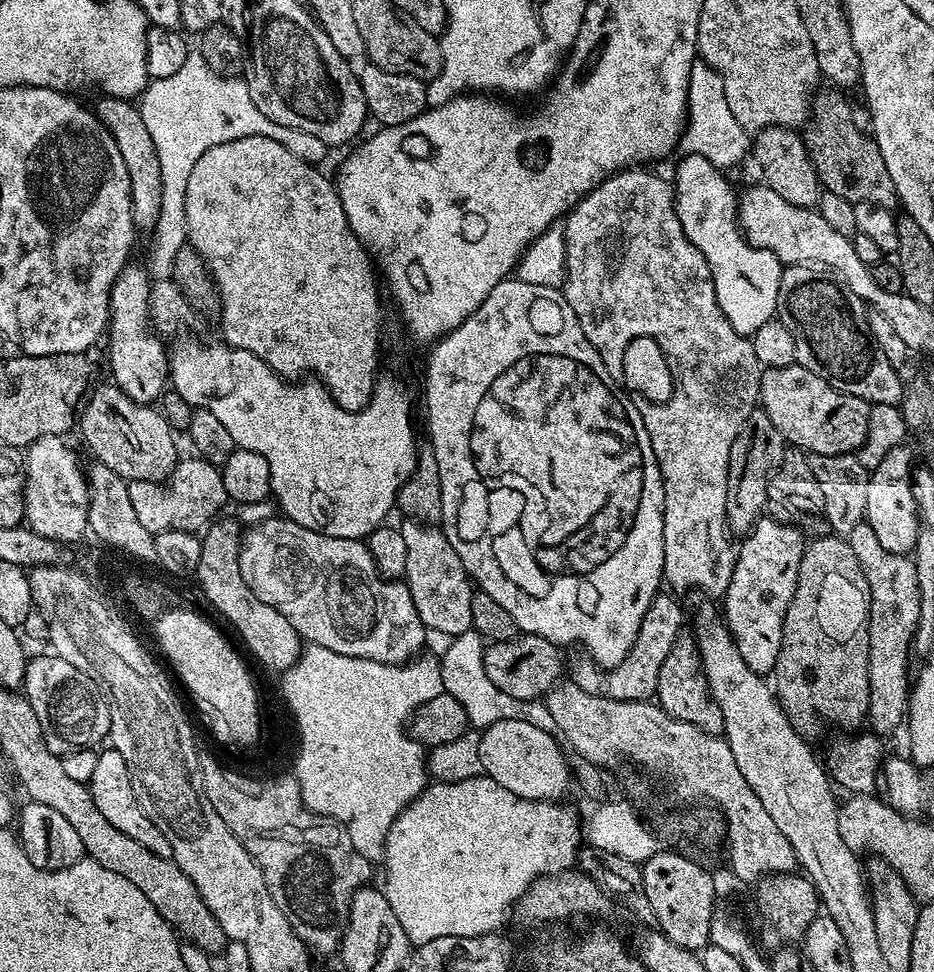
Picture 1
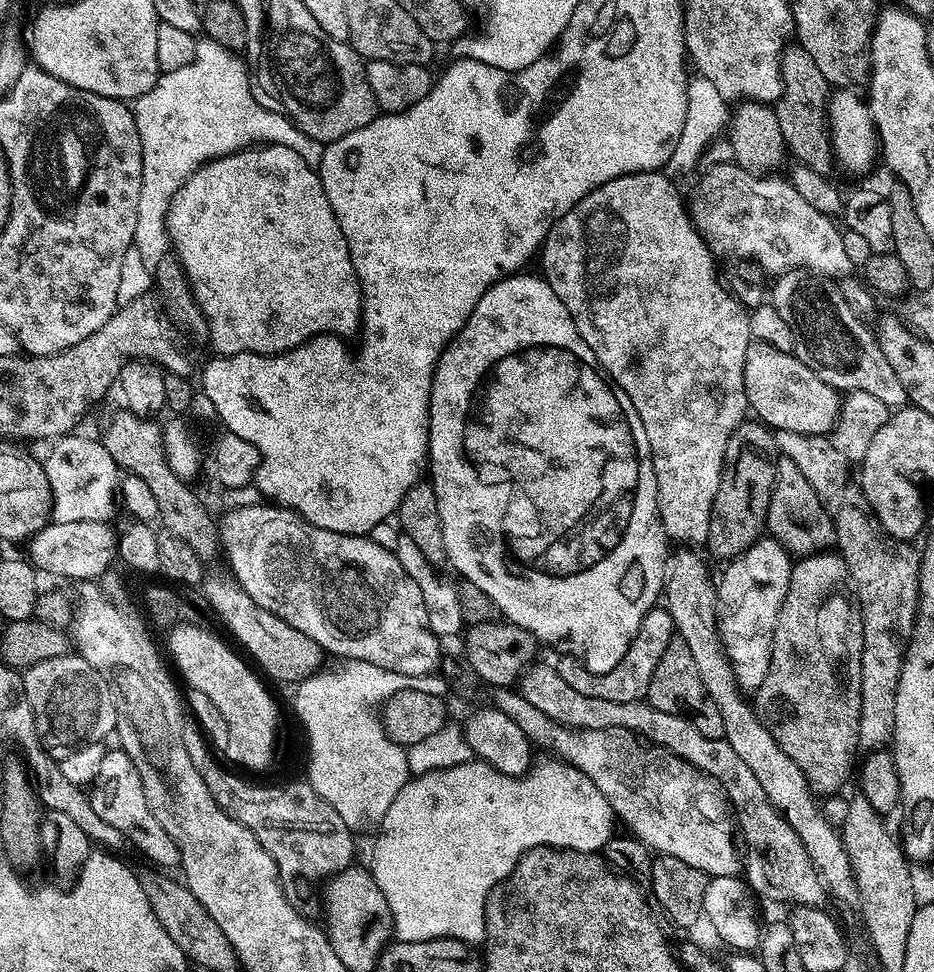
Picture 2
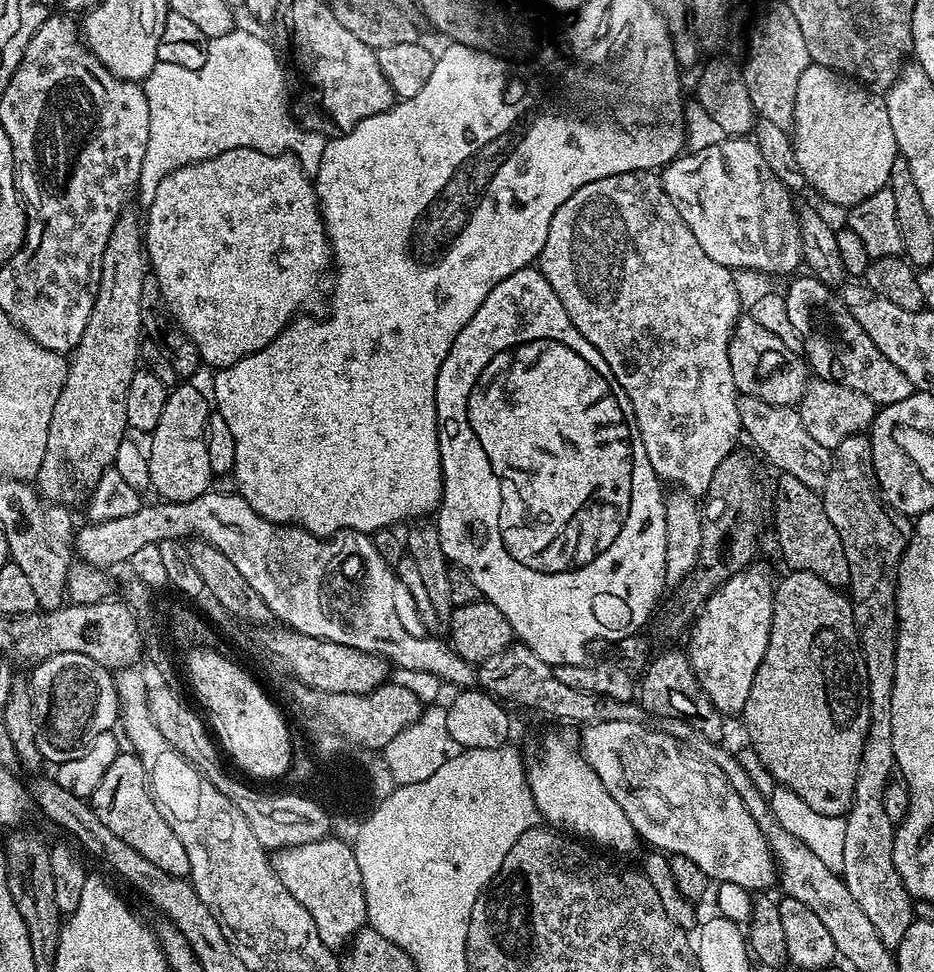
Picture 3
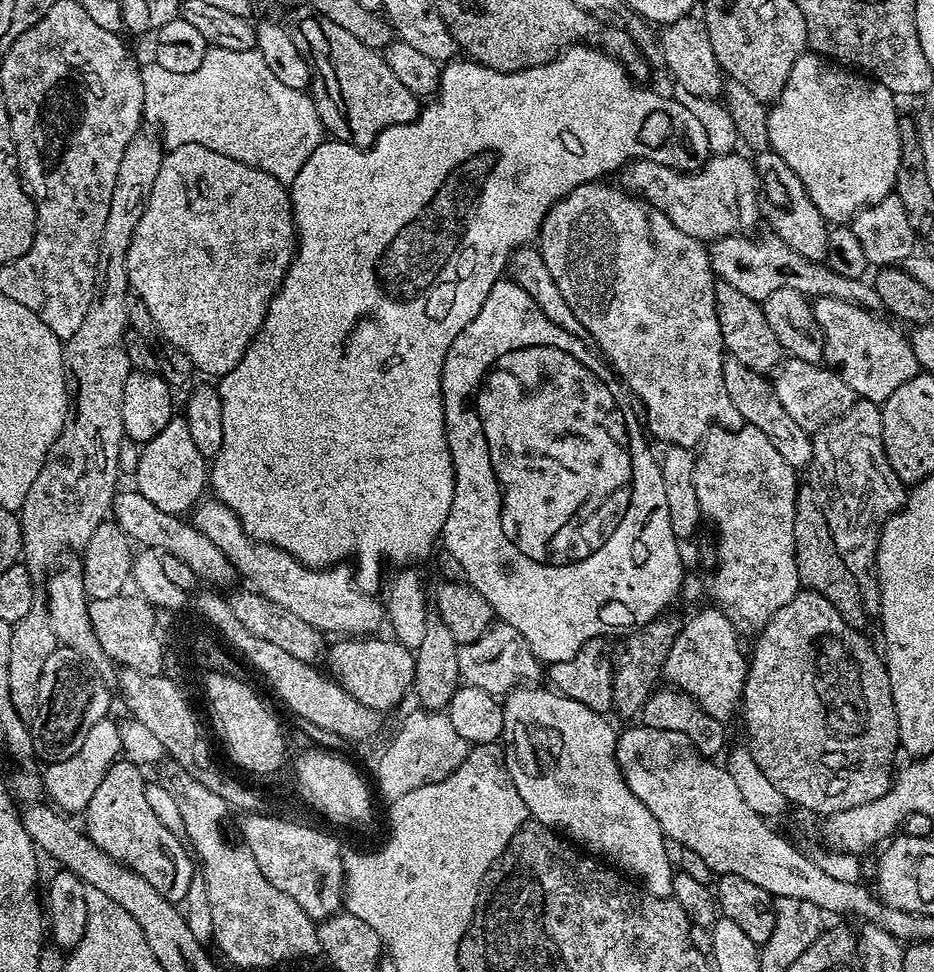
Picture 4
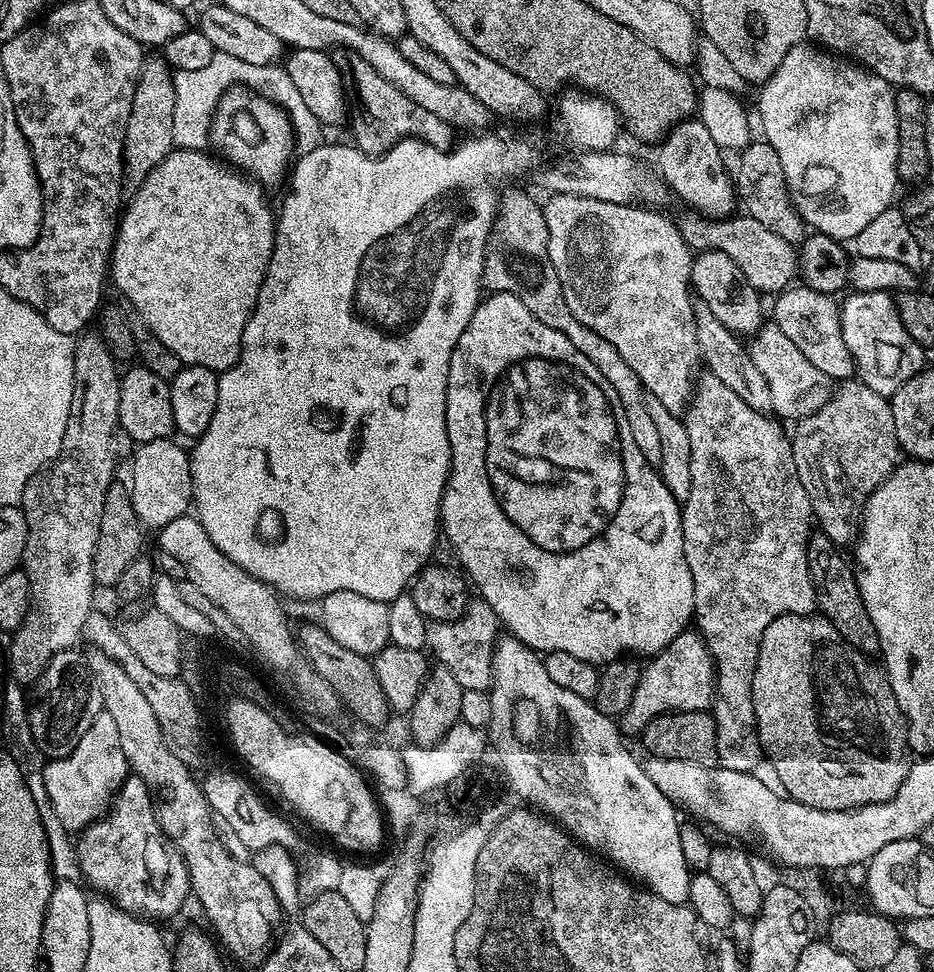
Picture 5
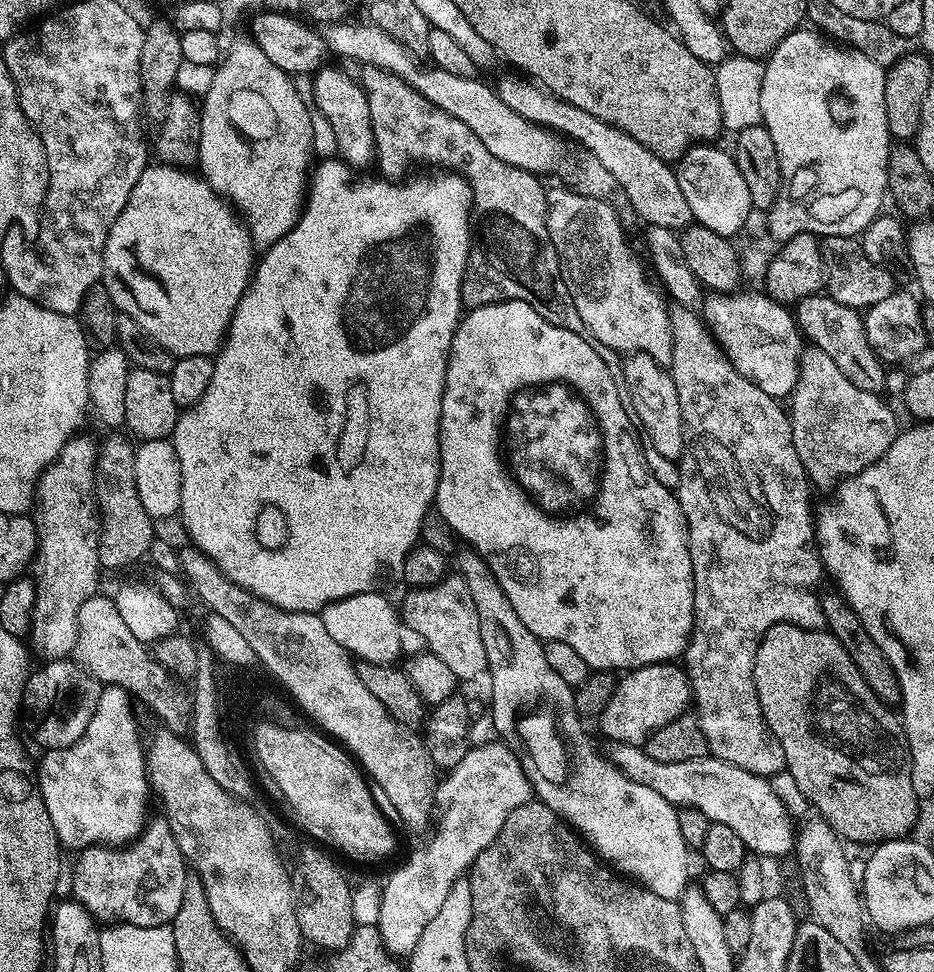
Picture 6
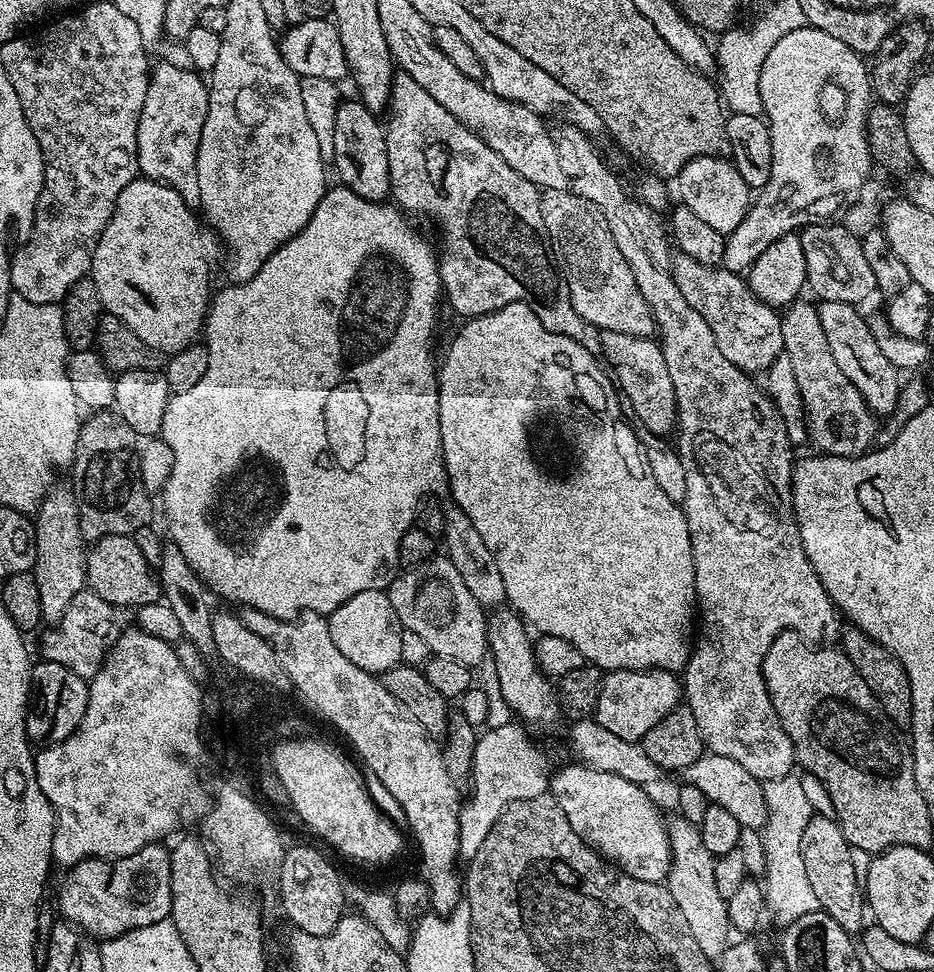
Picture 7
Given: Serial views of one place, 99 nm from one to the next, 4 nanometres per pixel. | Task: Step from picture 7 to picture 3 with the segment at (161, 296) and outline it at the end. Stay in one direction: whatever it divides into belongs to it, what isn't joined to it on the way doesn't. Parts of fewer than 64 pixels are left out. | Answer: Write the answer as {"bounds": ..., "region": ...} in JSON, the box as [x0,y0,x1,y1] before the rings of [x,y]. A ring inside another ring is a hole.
{"bounds":[142,148,333,370],"region":[[[239,148],[238,150],[226,150],[209,160],[200,160],[197,164],[187,164],[178,170],[174,170],[164,178],[154,190],[154,202],[146,206],[146,225],[142,234],[146,247],[146,260],[150,265],[150,272],[156,275],[156,284],[172,311],[172,316],[177,320],[179,331],[194,342],[201,361],[208,364],[212,370],[228,368],[234,362],[262,350],[278,334],[282,334],[284,327],[292,320],[297,319],[298,314],[308,310],[308,307],[316,300],[320,292],[320,283],[324,275],[329,275],[333,267],[332,248],[328,244],[328,235],[324,229],[324,219],[320,216],[320,204],[316,198],[316,190],[309,173],[297,163],[295,156],[285,154],[271,156],[262,154],[258,150]]]}

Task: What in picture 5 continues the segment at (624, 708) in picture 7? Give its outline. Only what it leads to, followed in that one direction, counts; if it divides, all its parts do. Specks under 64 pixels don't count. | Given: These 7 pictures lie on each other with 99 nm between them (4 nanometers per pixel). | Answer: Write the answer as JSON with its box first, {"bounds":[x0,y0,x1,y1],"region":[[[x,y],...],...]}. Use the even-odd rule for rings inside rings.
{"bounds":[618,630,716,737],"region":[[[685,630],[670,642],[668,648],[663,648],[643,665],[638,682],[638,690],[634,690],[634,699],[630,706],[619,717],[618,727],[625,737],[643,733],[644,727],[654,718],[667,712],[707,712],[712,707],[712,697],[716,694],[716,666],[712,663],[712,656],[704,644],[704,637],[696,630]]]}

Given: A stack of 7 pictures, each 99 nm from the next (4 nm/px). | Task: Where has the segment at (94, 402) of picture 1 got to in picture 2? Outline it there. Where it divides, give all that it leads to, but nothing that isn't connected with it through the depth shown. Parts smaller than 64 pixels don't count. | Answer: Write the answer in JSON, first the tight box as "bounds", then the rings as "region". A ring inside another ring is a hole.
{"bounds":[102,410,221,562],"region":[[[127,410],[120,413],[108,424],[108,429],[102,435],[102,442],[106,450],[120,465],[125,473],[140,476],[148,486],[157,503],[158,520],[165,528],[178,534],[187,543],[203,562],[209,562],[221,551],[220,529],[217,521],[212,520],[208,508],[188,489],[189,485],[176,476],[174,470],[168,465],[164,453],[162,428],[155,419],[136,416]]]}

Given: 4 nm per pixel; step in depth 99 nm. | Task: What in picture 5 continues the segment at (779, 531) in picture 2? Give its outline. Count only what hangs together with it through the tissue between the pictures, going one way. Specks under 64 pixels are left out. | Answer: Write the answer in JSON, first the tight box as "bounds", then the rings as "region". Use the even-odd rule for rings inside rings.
{"bounds":[806,530,879,658],"region":[[[819,530],[813,531],[808,537],[806,562],[814,586],[819,615],[826,617],[834,626],[834,630],[838,630],[838,634],[842,634],[842,638],[846,638],[846,642],[854,646],[854,650],[873,658],[879,657],[878,630],[874,630],[874,622],[870,622],[870,614],[866,614],[866,606],[860,597],[853,565],[849,561],[847,564],[840,557],[840,552],[841,549]]]}

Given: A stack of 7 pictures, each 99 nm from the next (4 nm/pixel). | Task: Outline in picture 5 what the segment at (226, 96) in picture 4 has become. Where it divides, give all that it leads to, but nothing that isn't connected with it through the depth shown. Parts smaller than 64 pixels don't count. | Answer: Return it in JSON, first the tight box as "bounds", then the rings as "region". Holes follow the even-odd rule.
{"bounds":[172,52,321,153],"region":[[[215,52],[208,65],[203,70],[182,70],[176,72],[172,78],[174,86],[174,126],[172,127],[172,142],[176,148],[195,148],[204,150],[209,147],[212,135],[212,115],[216,113],[216,107],[221,96],[230,88],[243,86],[257,92],[259,96],[265,96],[288,115],[292,123],[292,132],[296,135],[296,146],[301,153],[309,152],[318,147],[316,142],[316,129],[321,125],[310,109],[302,94],[298,94],[294,82],[290,82],[290,76],[279,64],[267,64],[266,66],[250,66],[250,62],[241,62],[233,58],[231,54]]]}

